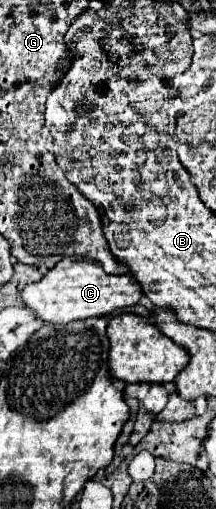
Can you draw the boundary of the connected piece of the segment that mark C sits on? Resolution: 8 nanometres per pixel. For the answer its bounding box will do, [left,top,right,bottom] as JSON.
[21,259,143,325]

